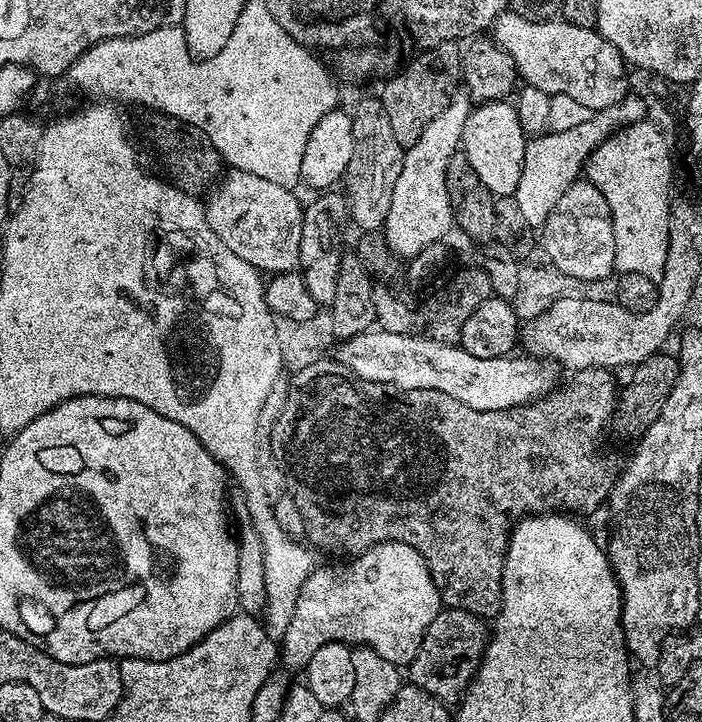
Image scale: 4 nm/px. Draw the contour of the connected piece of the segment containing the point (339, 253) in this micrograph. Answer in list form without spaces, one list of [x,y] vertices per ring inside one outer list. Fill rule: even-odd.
[[[328,190],[317,200],[307,201],[302,218],[302,246],[298,273],[317,306],[331,306],[338,287],[338,266],[346,251],[344,223],[349,223],[348,198],[343,191]]]

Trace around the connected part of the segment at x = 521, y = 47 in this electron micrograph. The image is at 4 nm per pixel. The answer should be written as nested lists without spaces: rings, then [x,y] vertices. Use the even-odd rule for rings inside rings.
[[[505,10],[492,25],[490,36],[499,48],[508,52],[510,58],[514,58],[514,66],[519,79],[527,87],[547,92],[549,96],[566,94],[567,97],[574,98],[575,101],[588,106],[593,113],[621,104],[629,95],[629,69],[626,67],[624,55],[606,38],[602,38],[599,32],[591,28],[574,26],[563,18],[527,20],[518,15],[517,12]]]

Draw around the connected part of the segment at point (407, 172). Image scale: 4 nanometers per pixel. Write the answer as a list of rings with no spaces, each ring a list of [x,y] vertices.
[[[453,91],[447,106],[422,130],[422,138],[418,138],[404,153],[402,174],[398,174],[398,182],[394,182],[394,198],[390,198],[390,214],[386,214],[386,222],[382,229],[385,242],[397,258],[411,258],[417,256],[426,246],[441,243],[448,231],[453,231],[454,221],[450,194],[446,194],[446,166],[450,158],[461,147],[463,127],[470,113],[470,97],[467,91]]]

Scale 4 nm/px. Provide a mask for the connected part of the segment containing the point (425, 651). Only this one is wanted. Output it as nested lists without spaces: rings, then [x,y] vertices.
[[[445,607],[426,626],[426,634],[418,646],[418,654],[406,665],[407,679],[414,686],[426,690],[434,698],[443,700],[452,706],[463,697],[468,685],[480,669],[480,659],[484,656],[484,647],[490,639],[489,629],[484,628],[485,621],[461,608]]]

